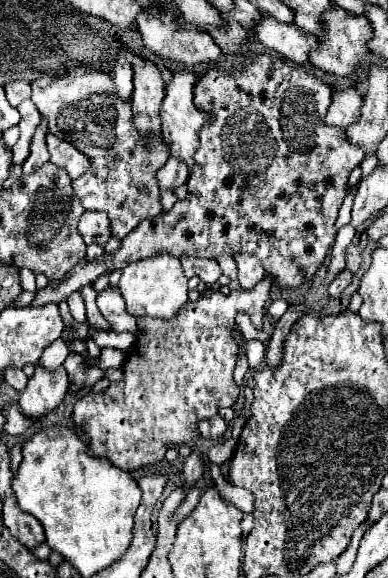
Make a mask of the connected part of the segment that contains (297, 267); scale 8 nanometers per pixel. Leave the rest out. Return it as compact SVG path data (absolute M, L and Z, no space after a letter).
M256 55L240 69L228 73L216 67L208 69L208 73L194 85L194 103L200 111L210 113L210 119L198 131L200 147L194 153L194 167L186 183L188 197L176 201L168 213L142 221L122 239L122 245L114 255L104 253L96 261L82 259L62 283L48 283L46 289L36 291L32 305L60 303L80 287L94 285L100 275L162 251L168 251L174 257L188 255L208 259L214 259L220 253L250 253L264 263L266 273L270 273L280 287L300 287L306 279L314 277L316 269L328 255L328 249L336 239L334 221L348 193L348 175L366 155L364 147L348 143L344 129L328 127L324 123L330 97L332 89L314 73L290 67L272 55Z

